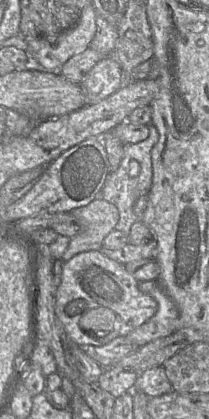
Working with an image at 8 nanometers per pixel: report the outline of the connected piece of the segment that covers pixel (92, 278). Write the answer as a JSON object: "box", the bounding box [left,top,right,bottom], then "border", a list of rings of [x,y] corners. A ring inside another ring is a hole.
{"box":[55,250,158,346],"border":[[[101,250],[81,252],[65,261],[56,293],[55,312],[67,338],[77,346],[104,346],[147,322],[155,315],[158,305],[151,296],[139,290],[138,284],[139,281],[128,273],[123,264],[108,258]],[[99,306],[107,307],[116,314],[114,328],[102,338],[88,335],[79,326],[80,318]]]}

